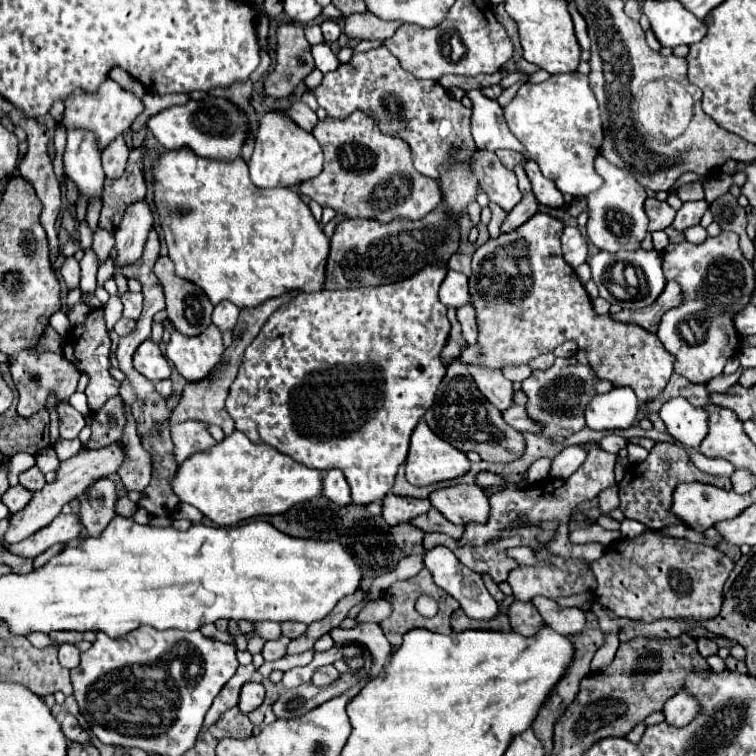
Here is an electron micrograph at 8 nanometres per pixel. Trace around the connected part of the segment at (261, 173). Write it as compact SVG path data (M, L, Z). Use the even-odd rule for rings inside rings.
M273 110L263 114L257 136L255 152L249 160L249 174L255 186L275 188L275 186L295 186L321 172L323 150L311 132L299 128L285 112Z

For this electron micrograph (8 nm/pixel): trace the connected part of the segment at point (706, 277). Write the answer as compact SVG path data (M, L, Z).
M723 232L717 238L709 236L701 244L691 244L687 240L679 244L671 242L661 252L661 256L663 256L665 278L675 280L681 286L681 306L675 306L673 310L667 310L663 314L657 336L663 342L663 346L677 358L675 372L695 384L705 384L711 378L719 376L727 360L739 350L739 334L737 330L733 330L733 310L743 310L753 298L755 292L753 266L747 258L743 258L743 252L739 248L739 238L733 232Z

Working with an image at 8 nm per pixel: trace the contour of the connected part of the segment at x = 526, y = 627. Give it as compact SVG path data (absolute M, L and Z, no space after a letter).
M515 600L509 606L509 624L511 624L511 630L515 630L519 634L527 634L527 636L531 634L533 636L537 626L543 624L543 618L531 602Z

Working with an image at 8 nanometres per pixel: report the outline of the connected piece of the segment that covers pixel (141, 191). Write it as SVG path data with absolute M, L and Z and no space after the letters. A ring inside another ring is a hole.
M141 148L131 150L125 174L117 180L105 180L99 228L113 232L121 224L125 208L129 204L145 198L145 182L143 182L143 174L141 174L141 156L143 156Z

